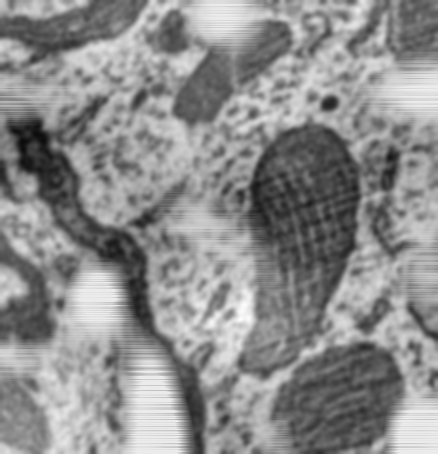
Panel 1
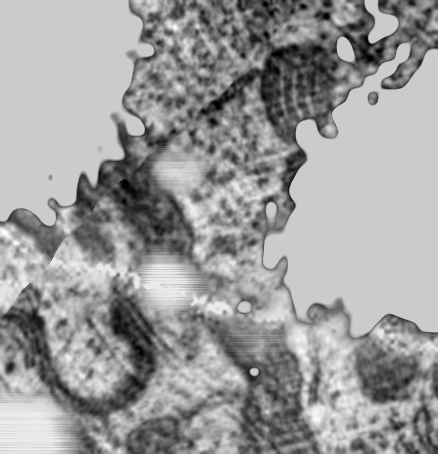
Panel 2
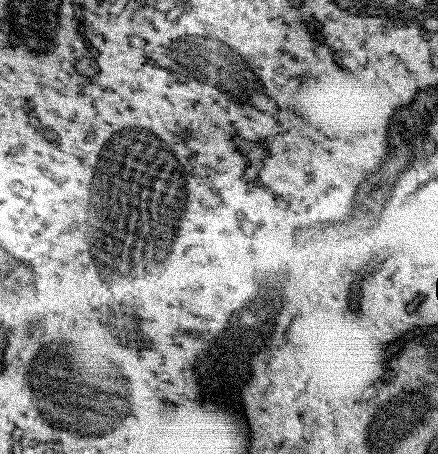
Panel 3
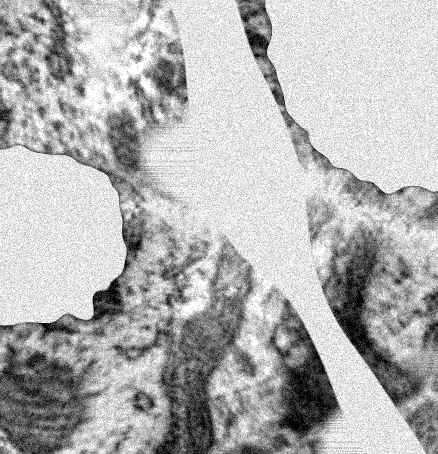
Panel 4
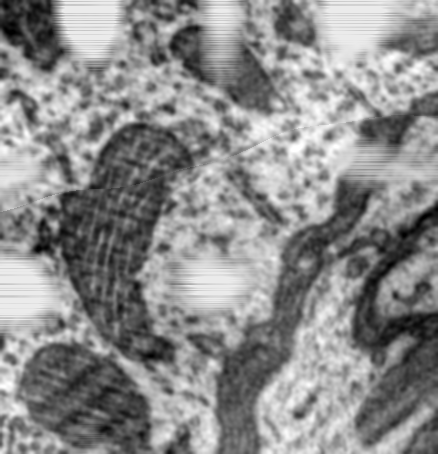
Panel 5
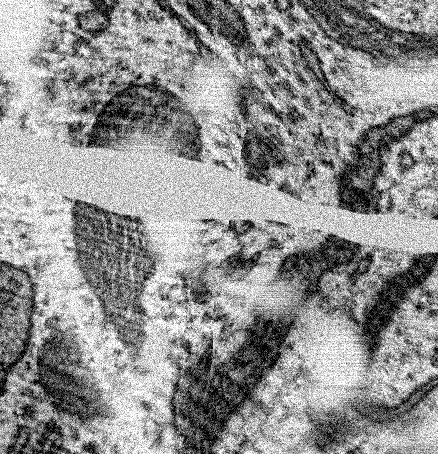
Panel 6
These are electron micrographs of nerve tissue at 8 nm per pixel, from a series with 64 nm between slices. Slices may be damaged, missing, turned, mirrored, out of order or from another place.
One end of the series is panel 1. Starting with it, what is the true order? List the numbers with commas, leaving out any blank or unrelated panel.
1, 5, 3, 6, 4, 2

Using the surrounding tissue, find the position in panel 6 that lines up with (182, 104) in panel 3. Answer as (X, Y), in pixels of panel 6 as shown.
(192, 55)

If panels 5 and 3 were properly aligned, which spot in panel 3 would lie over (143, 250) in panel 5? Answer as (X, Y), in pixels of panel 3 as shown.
(176, 250)

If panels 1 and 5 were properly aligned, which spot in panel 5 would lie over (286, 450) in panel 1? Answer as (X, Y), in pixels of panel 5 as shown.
(143, 448)

